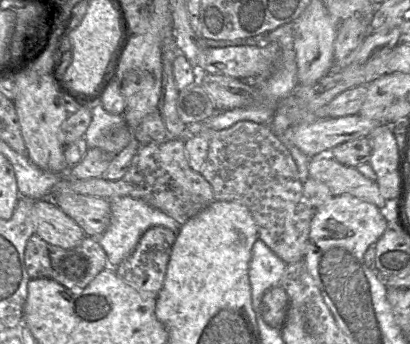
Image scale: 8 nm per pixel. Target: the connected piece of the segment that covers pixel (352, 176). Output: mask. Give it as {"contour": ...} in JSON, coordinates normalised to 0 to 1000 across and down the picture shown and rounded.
{"contour":[[[802,448],[756,459],[754,515],[795,535],[810,567],[849,564],[924,608],[939,599],[944,581],[929,567],[920,529],[885,512],[866,485],[844,483]]]}

